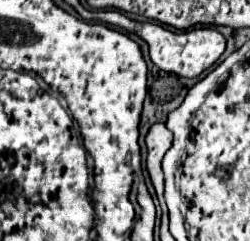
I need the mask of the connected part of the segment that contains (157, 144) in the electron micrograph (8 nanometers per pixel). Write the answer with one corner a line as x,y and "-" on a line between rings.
155,123
147,137
145,137
145,145
147,145
147,171
151,175
153,187
157,191
157,195
161,197
163,193
163,171
161,171
161,159
167,153
167,149
171,147
173,135
171,131
165,127
165,123

